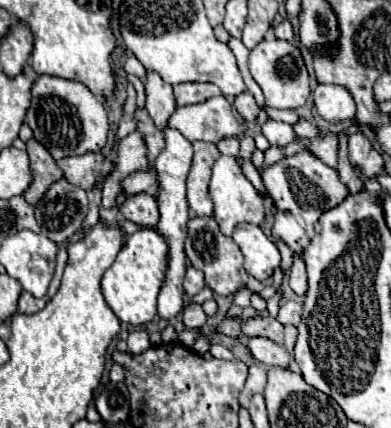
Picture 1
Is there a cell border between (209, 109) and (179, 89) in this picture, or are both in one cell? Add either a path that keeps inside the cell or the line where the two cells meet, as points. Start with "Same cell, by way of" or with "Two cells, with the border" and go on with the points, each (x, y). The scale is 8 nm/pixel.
Two cells, with the border (177, 107), (189, 106), (190, 104), (198, 105), (200, 102), (208, 100), (208, 98), (213, 98), (214, 96), (221, 95)

